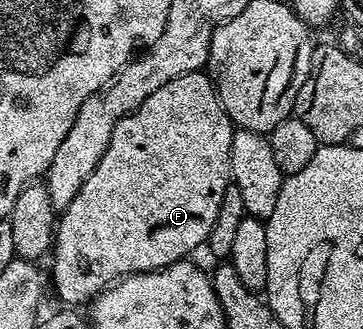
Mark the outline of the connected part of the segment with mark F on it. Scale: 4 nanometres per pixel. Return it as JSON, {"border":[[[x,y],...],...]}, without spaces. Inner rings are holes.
{"border":[[[200,70],[190,72],[184,76],[173,78],[173,82],[165,82],[165,86],[161,86],[161,90],[153,90],[153,94],[149,94],[149,98],[145,98],[145,102],[141,102],[141,106],[137,106],[128,116],[123,116],[117,122],[117,126],[113,126],[113,138],[109,138],[109,146],[105,150],[105,154],[101,154],[101,162],[97,162],[97,166],[93,170],[93,174],[89,174],[89,178],[85,178],[85,182],[81,186],[81,190],[77,194],[77,198],[73,198],[73,202],[69,202],[67,208],[62,209],[61,215],[58,217],[55,226],[55,243],[53,245],[53,257],[55,261],[51,264],[51,280],[55,283],[55,292],[59,295],[60,305],[63,306],[79,306],[75,304],[86,305],[88,302],[95,299],[104,288],[110,288],[112,284],[120,281],[125,276],[132,276],[138,272],[155,272],[159,268],[164,268],[170,264],[176,264],[179,260],[190,257],[190,252],[195,252],[200,247],[206,245],[209,234],[213,230],[213,222],[217,222],[217,214],[221,210],[221,198],[225,198],[225,190],[228,184],[232,183],[231,167],[229,166],[229,146],[231,145],[231,133],[233,125],[230,118],[227,117],[227,111],[223,109],[223,103],[219,101],[219,93],[215,90],[215,83],[211,80],[210,75],[206,71]]]}

